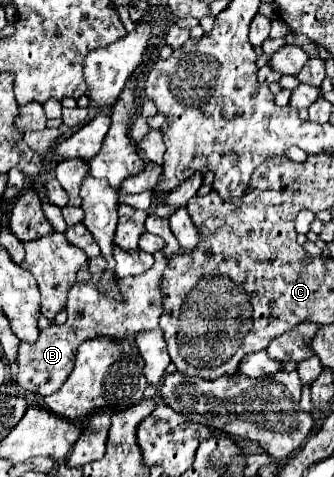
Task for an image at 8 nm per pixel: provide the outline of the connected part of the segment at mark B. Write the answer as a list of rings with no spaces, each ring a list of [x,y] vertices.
[[[162,250],[154,252],[154,266],[148,272],[144,272],[140,276],[116,278],[116,288],[120,292],[120,298],[116,300],[116,298],[102,294],[96,288],[100,282],[100,276],[104,274],[106,260],[102,256],[90,258],[88,268],[90,268],[92,278],[86,284],[76,282],[68,292],[68,304],[66,304],[68,320],[66,320],[66,324],[62,324],[62,326],[52,324],[50,328],[42,330],[34,344],[20,344],[20,350],[18,350],[18,368],[20,368],[18,384],[24,390],[34,392],[38,396],[54,394],[68,380],[68,376],[74,368],[76,348],[84,340],[108,336],[112,340],[128,340],[130,344],[134,344],[138,332],[156,328],[158,318],[164,312],[164,306],[162,306],[164,296],[162,296],[160,280],[162,280],[162,272],[166,266],[168,266],[166,254]]]

